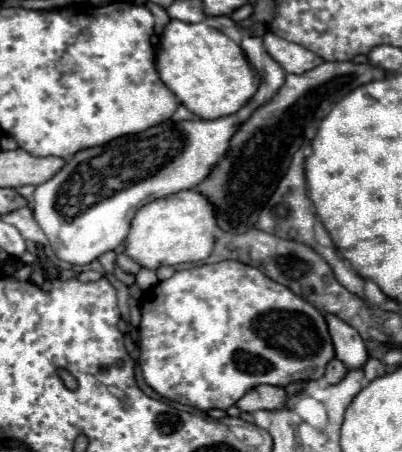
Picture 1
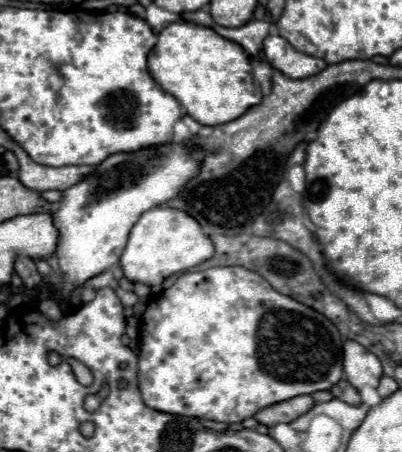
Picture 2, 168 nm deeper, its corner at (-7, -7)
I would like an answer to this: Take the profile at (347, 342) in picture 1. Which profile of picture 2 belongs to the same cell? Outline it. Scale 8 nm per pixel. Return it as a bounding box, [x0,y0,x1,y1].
[344,341,382,389]

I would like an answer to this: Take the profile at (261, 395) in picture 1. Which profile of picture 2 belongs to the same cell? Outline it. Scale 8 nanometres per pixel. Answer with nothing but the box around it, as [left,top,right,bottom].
[256,395,314,427]

